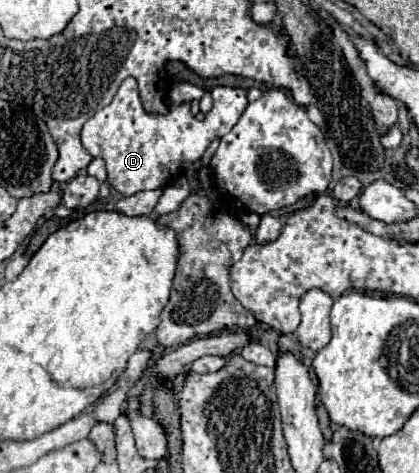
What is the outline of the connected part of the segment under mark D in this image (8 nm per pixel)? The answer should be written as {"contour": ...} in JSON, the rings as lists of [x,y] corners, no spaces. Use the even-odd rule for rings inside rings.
{"contour":[[[126,79],[116,97],[108,107],[98,111],[86,121],[82,129],[82,145],[94,155],[106,161],[108,183],[122,195],[134,195],[144,189],[158,189],[172,183],[190,163],[198,161],[206,147],[216,139],[224,137],[240,119],[248,105],[246,91],[234,87],[212,89],[212,111],[198,121],[190,113],[190,103],[174,107],[168,103],[166,115],[150,115],[144,111],[138,97],[136,79]]]}

